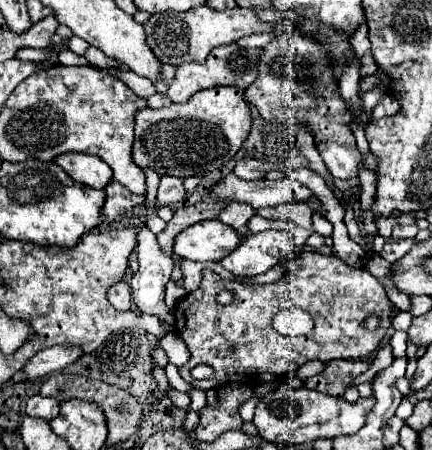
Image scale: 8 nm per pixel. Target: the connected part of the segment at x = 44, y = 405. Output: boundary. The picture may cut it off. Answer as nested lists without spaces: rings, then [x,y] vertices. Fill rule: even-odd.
[[[33,394],[27,402],[27,410],[29,416],[37,416],[37,418],[45,418],[51,420],[59,414],[59,402],[55,398],[47,398],[41,394]]]

